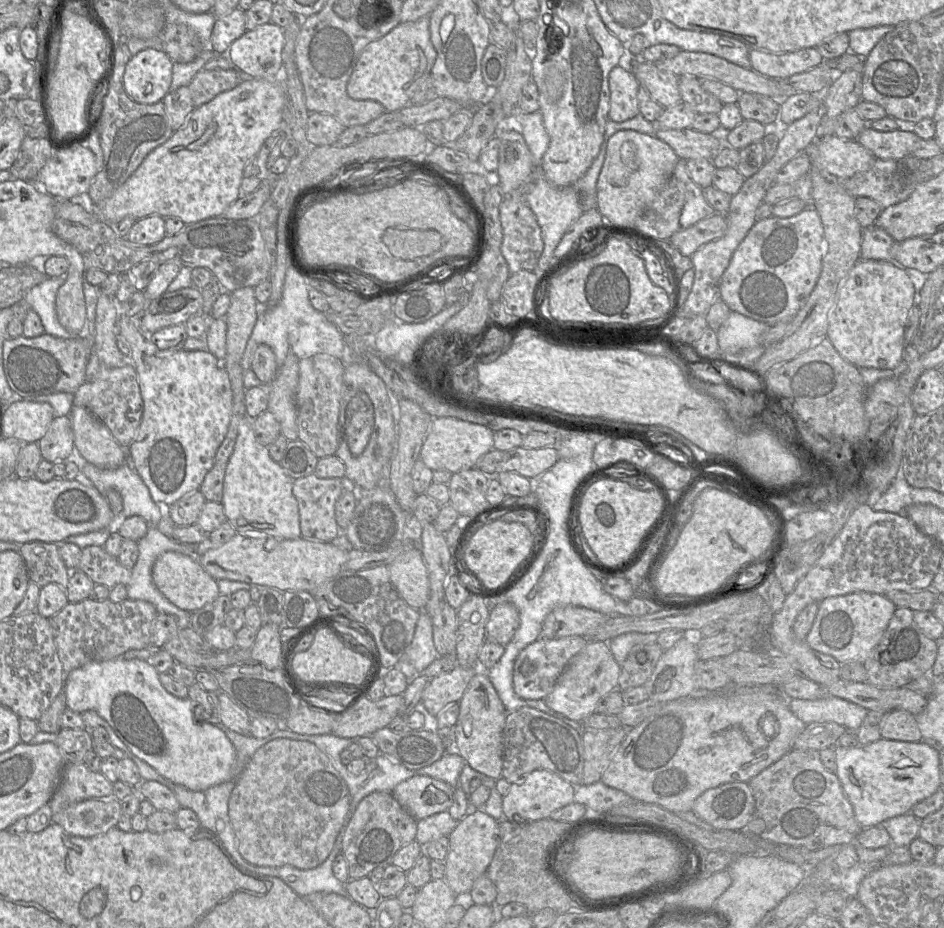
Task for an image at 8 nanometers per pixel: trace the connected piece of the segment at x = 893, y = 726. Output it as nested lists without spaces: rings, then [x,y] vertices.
[[[891,710],[881,721],[880,735],[888,740],[918,742],[922,740],[915,716],[905,710]]]

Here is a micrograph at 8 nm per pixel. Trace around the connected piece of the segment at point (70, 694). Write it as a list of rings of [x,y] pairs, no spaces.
[[[119,657],[108,661],[93,661],[86,663],[85,665],[72,670],[65,676],[63,691],[66,695],[67,707],[70,710],[80,714],[89,710],[95,711],[112,727],[116,735],[137,758],[147,763],[161,776],[171,781],[173,784],[182,786],[191,791],[203,791],[221,783],[234,780],[234,761],[236,758],[236,753],[233,744],[222,730],[222,725],[214,725],[208,721],[203,723],[196,722],[194,719],[194,707],[199,703],[192,701],[189,699],[189,697],[185,699],[177,698],[166,691],[159,680],[159,673],[148,661],[139,659],[126,660]]]

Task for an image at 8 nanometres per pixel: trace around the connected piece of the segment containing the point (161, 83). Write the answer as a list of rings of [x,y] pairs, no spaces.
[[[149,47],[133,55],[123,76],[128,96],[141,104],[163,101],[171,88],[173,63],[159,47]]]

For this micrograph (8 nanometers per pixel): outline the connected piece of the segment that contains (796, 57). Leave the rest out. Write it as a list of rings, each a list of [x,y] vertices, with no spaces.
[[[803,47],[787,52],[750,48],[751,68],[773,79],[786,79],[820,65],[824,58],[816,47]]]

